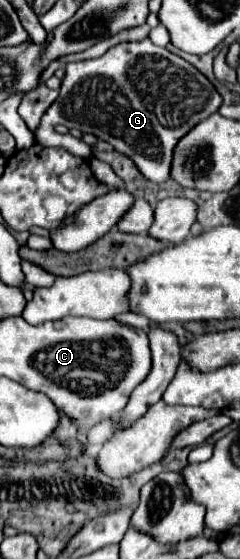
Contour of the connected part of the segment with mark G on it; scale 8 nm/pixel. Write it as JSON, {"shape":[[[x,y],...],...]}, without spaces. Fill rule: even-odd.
{"shape":[[[143,39],[139,43],[119,43],[97,59],[69,63],[61,93],[43,119],[45,129],[61,123],[109,141],[117,151],[131,157],[147,179],[161,183],[169,179],[173,145],[193,125],[215,113],[219,105],[221,95],[199,69]]]}

